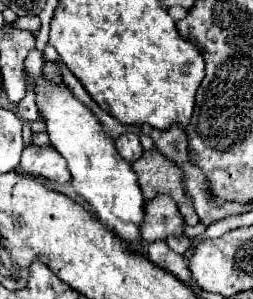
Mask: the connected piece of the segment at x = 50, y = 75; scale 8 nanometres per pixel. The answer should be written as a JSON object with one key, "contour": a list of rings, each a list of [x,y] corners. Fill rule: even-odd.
{"contour":[[[43,62],[43,76],[49,80],[49,82],[55,82],[55,84],[61,84],[63,82],[63,74],[61,74],[61,66],[63,62]]]}

